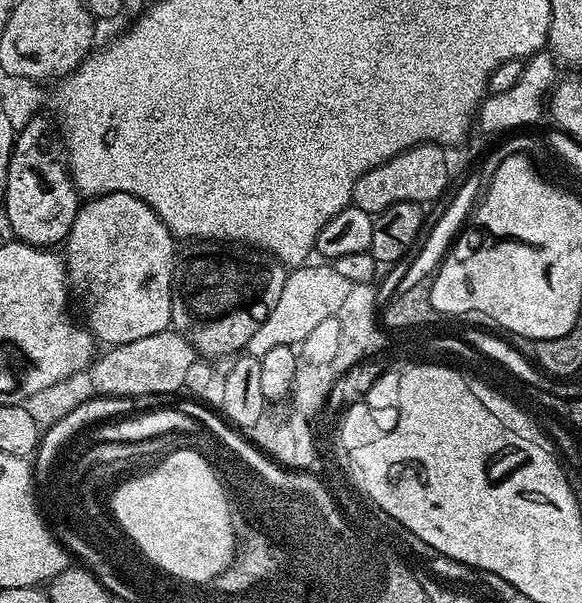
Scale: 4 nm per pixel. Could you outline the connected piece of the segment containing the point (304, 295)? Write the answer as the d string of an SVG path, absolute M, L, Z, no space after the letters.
M308 263L303 266L297 266L289 272L286 283L283 284L282 292L278 297L278 303L272 308L270 315L263 321L258 331L248 340L246 351L249 356L260 358L273 347L299 346L318 324L344 307L346 298L352 292L353 285L350 284L348 279L345 279L344 276L338 273L334 265L328 263L320 263L324 265L312 264Z

